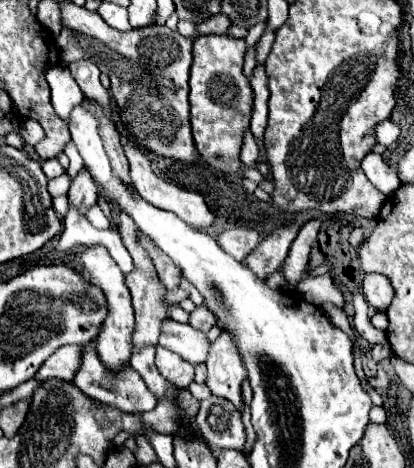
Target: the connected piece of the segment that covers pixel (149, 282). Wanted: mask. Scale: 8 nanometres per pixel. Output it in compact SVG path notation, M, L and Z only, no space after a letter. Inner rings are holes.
M120 212L120 234L122 234L122 242L128 248L128 252L134 258L134 266L136 270L132 274L126 276L126 286L132 294L132 306L134 306L134 314L136 314L136 326L132 332L132 352L138 352L144 346L156 346L158 344L158 336L160 336L160 322L168 316L168 304L164 304L164 294L166 288L162 286L162 282L158 280L156 272L154 272L154 264L148 258L146 250L136 242L136 224L124 214Z

